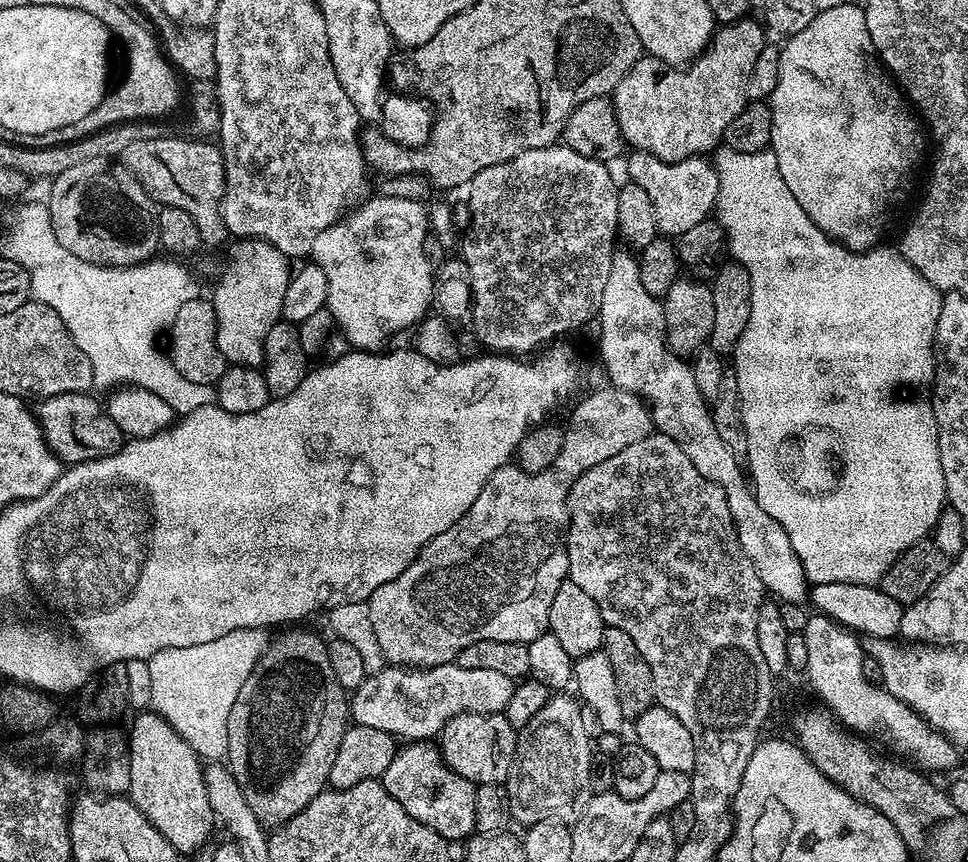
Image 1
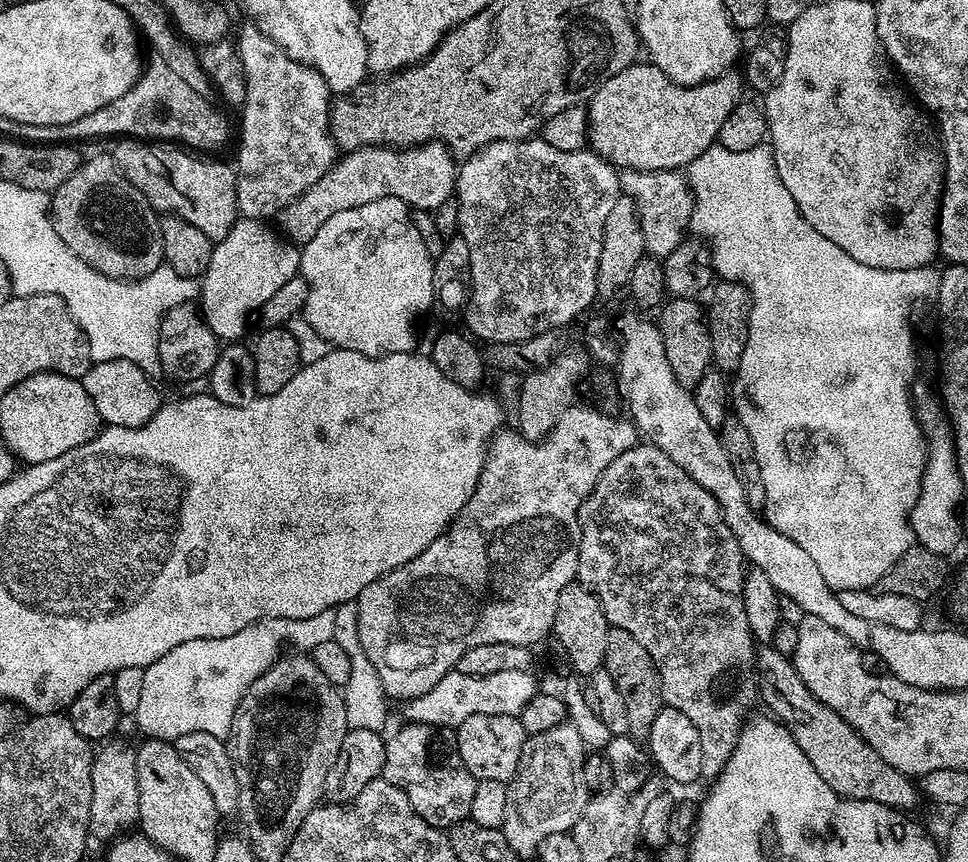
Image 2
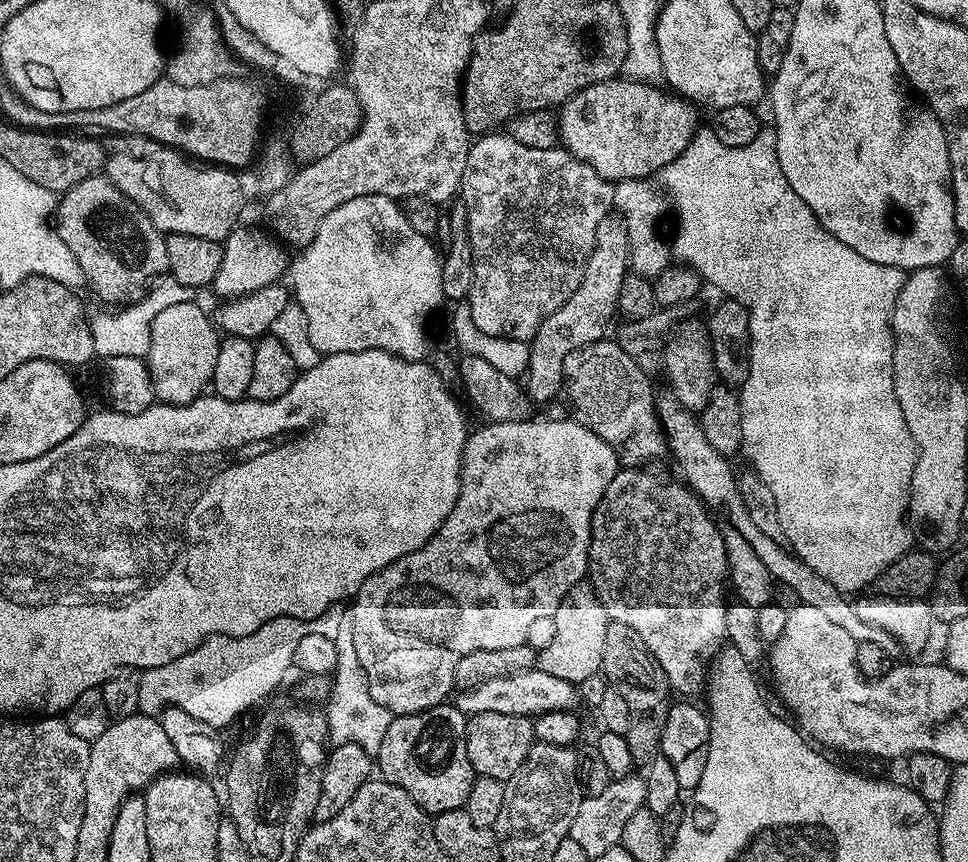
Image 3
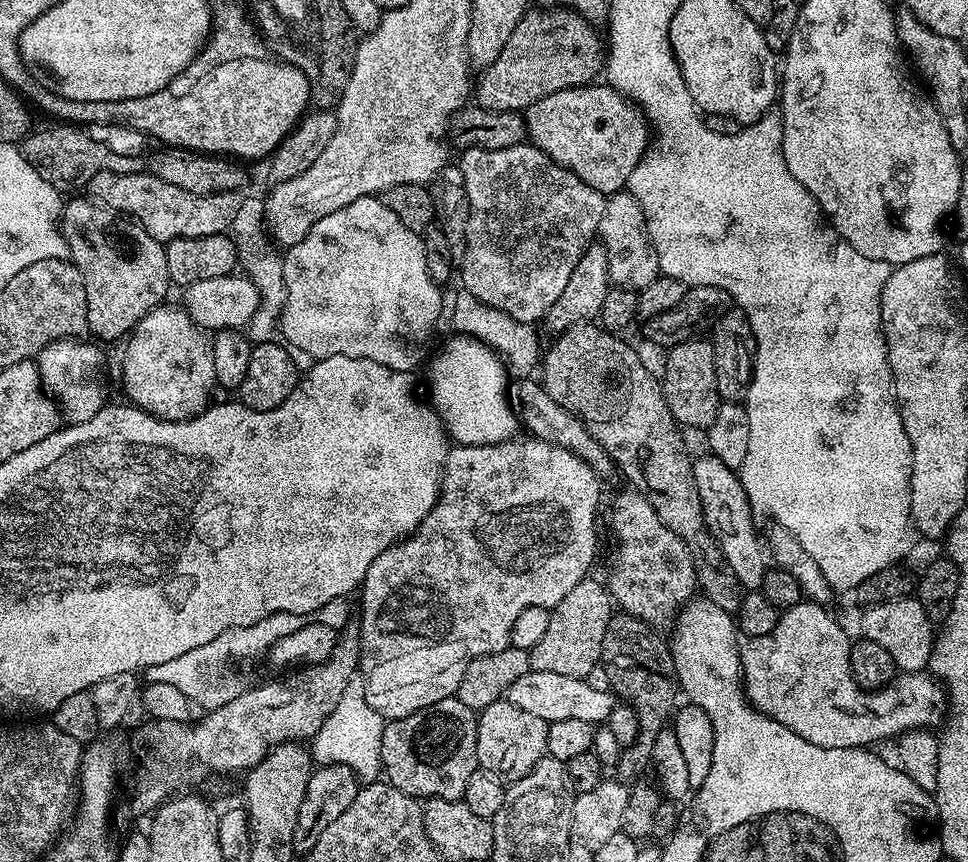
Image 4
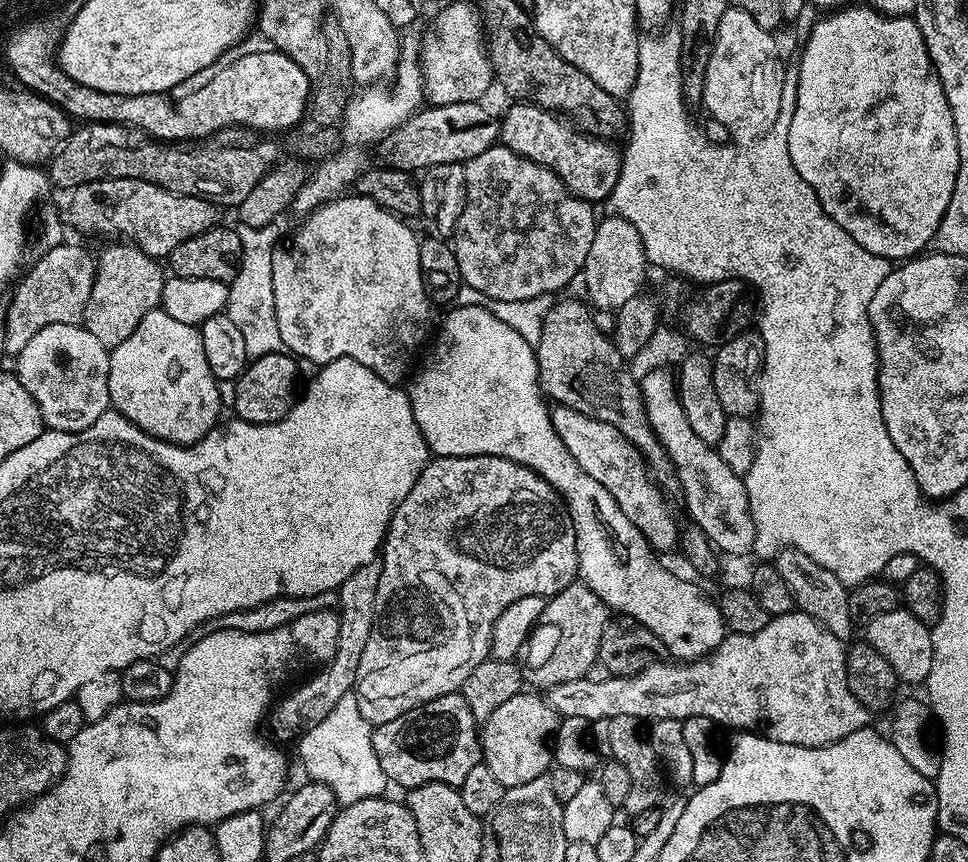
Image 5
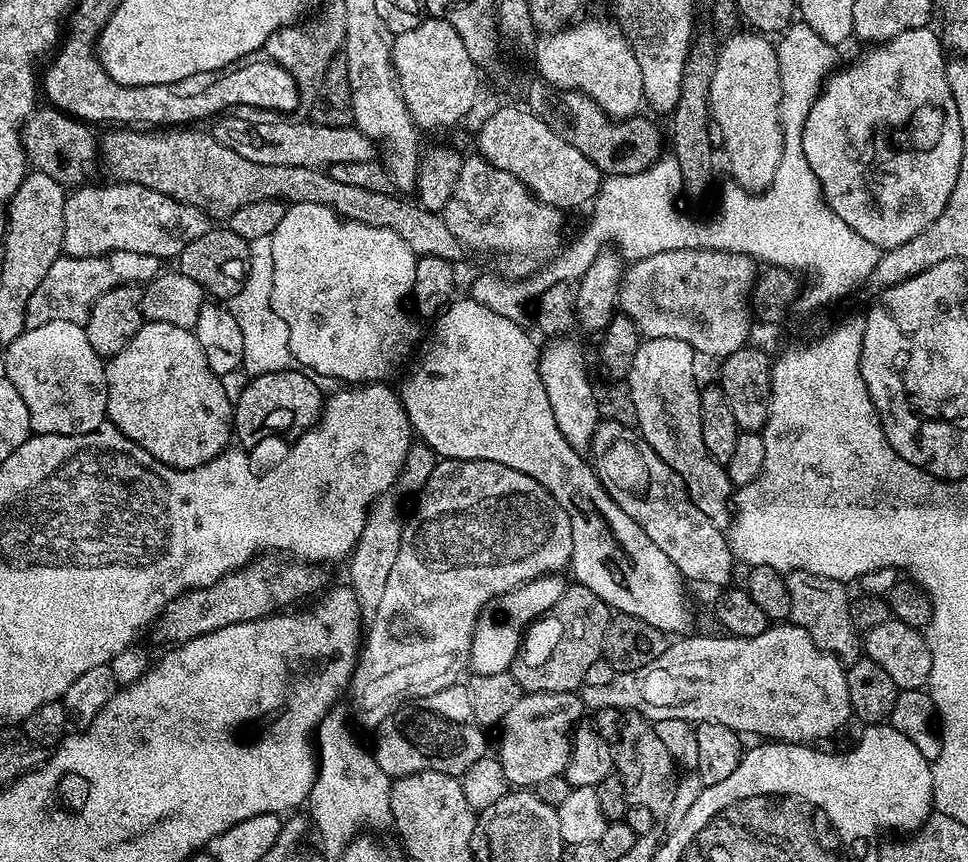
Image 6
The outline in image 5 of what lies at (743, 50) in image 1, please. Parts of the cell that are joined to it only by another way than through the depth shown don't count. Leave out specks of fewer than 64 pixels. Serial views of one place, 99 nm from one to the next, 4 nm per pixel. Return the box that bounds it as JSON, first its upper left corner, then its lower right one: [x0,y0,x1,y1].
[499,102,622,201]

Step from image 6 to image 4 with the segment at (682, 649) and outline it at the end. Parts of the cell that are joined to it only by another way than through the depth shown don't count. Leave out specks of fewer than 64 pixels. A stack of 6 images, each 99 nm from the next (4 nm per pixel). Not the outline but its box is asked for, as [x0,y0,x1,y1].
[506,602,948,748]

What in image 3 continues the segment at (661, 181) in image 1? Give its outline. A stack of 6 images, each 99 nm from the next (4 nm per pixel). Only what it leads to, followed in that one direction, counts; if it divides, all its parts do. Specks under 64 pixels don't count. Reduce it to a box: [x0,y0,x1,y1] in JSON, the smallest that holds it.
[612,179,670,278]

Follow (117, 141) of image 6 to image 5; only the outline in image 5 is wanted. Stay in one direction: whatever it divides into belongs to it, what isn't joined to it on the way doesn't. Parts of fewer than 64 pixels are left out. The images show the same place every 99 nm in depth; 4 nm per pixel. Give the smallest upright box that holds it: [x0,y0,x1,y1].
[50,131,269,206]

